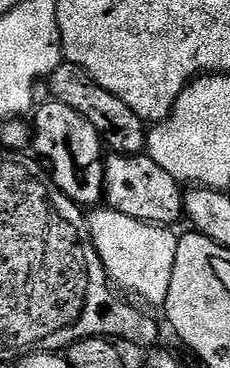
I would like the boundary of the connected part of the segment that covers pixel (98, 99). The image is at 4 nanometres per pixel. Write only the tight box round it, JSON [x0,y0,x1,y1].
[49,61,147,156]

